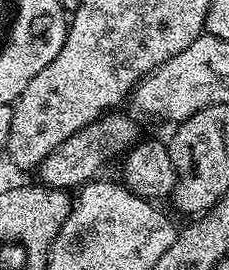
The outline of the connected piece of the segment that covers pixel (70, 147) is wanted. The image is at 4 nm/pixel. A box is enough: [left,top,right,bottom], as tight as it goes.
[37,114,140,190]

